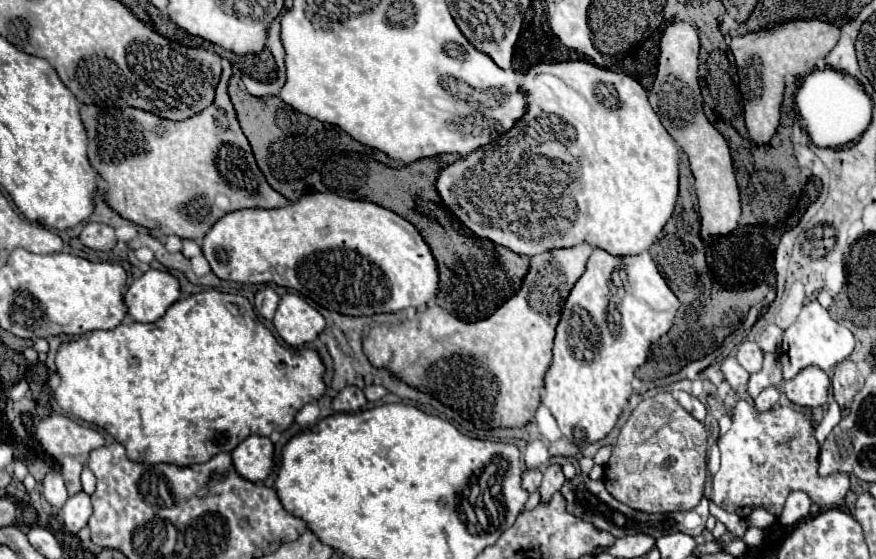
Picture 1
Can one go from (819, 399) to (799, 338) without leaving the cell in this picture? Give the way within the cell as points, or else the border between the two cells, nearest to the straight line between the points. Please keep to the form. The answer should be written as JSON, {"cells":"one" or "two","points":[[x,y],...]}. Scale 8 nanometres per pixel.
{"cells":"two","points":[[784,381],[792,379],[804,367],[809,367],[810,365],[815,365],[830,373]]}

